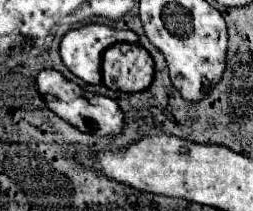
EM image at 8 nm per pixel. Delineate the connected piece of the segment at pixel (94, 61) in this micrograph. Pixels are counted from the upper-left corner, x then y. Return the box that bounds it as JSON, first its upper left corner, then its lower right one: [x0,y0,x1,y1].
[61,25,139,85]

